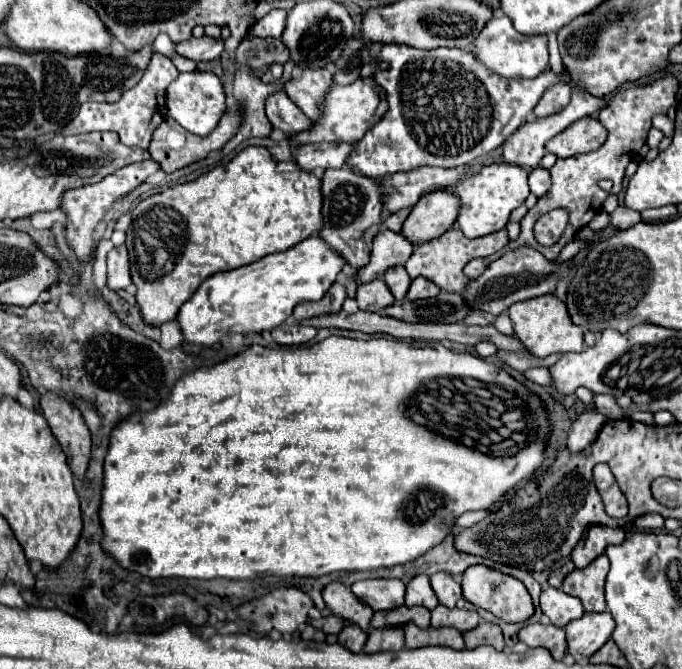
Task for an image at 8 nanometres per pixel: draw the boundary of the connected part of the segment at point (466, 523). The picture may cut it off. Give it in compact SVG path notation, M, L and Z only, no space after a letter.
M480 510L475 512L466 512L458 517L455 521L455 525L458 528L468 528L472 525L480 522L487 517L491 512L488 510Z

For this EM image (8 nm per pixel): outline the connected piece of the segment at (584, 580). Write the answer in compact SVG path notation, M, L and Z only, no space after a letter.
M600 555L594 559L592 565L586 569L574 569L562 585L562 591L568 595L574 595L582 599L582 605L586 611L606 611L606 601L604 601L604 583L608 575L610 563L606 555Z

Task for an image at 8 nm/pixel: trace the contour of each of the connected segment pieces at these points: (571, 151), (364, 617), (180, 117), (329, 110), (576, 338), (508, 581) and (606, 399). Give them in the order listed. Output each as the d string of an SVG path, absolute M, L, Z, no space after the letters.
M584 117L570 127L566 127L562 133L558 133L554 139L546 143L546 151L558 155L558 157L570 157L576 153L590 153L596 151L606 141L608 131L604 125L594 117Z
M330 583L324 591L322 597L338 617L358 625L360 629L368 631L370 629L370 619L372 619L372 607L368 607L364 601L356 599L356 595L342 583Z
M192 71L180 73L176 81L172 81L166 89L166 109L168 115L178 121L186 131L194 135L208 135L216 123L220 121L222 113L226 111L226 99L220 79L212 71Z
M372 77L356 79L350 85L332 85L324 97L324 103L320 105L322 117L312 121L312 127L304 133L292 135L290 141L296 145L306 143L332 143L332 141L344 141L344 143L356 143L364 137L364 133L374 125L374 111L380 103L380 95L374 91L376 83Z
M544 295L536 299L528 299L524 303L514 303L510 309L510 319L520 343L536 357L548 357L552 353L568 353L584 349L584 329L576 327L568 319L568 311L562 301L554 295Z
M474 565L462 575L462 593L472 605L494 613L496 617L504 619L506 623L524 623L534 613L534 605L532 605L530 593L526 591L522 581L518 581L516 577L504 575L500 571L488 569L484 565Z
M594 395L594 405L596 405L602 413L608 413L610 419L622 419L620 407L618 407L618 403L616 403L614 397L610 397L610 395Z

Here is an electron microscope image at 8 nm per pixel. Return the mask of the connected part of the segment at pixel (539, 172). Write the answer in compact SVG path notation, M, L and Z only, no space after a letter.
M536 167L530 175L528 175L528 185L530 185L530 191L536 195L536 197L542 197L552 181L550 181L550 173L544 169L544 167Z

